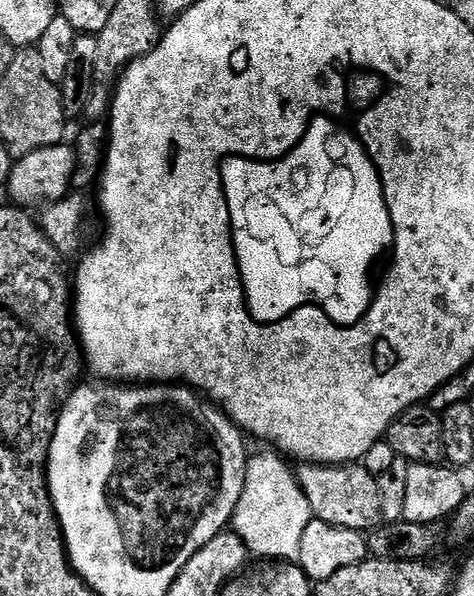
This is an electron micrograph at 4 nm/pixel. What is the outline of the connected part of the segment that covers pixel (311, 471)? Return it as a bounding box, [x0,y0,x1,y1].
[298,464,381,526]

